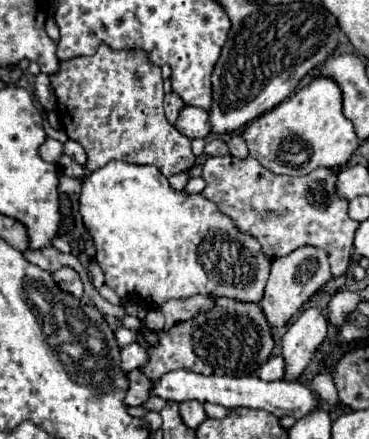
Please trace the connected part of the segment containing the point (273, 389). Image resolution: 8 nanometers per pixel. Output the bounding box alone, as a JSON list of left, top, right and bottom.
[152,370,318,420]

